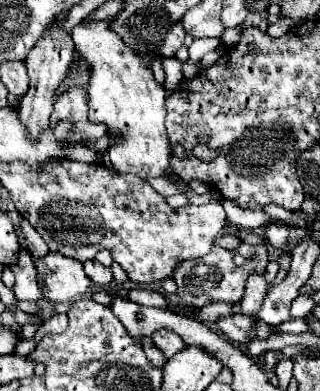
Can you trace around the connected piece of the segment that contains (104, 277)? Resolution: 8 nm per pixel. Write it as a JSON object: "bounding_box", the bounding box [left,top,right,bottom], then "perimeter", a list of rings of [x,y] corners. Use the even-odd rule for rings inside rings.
{"bounding_box":[84,260,112,284],"perimeter":[[[86,260],[84,262],[84,270],[88,274],[88,278],[96,284],[108,284],[112,280],[112,272],[110,268],[102,266],[98,260]]]}

